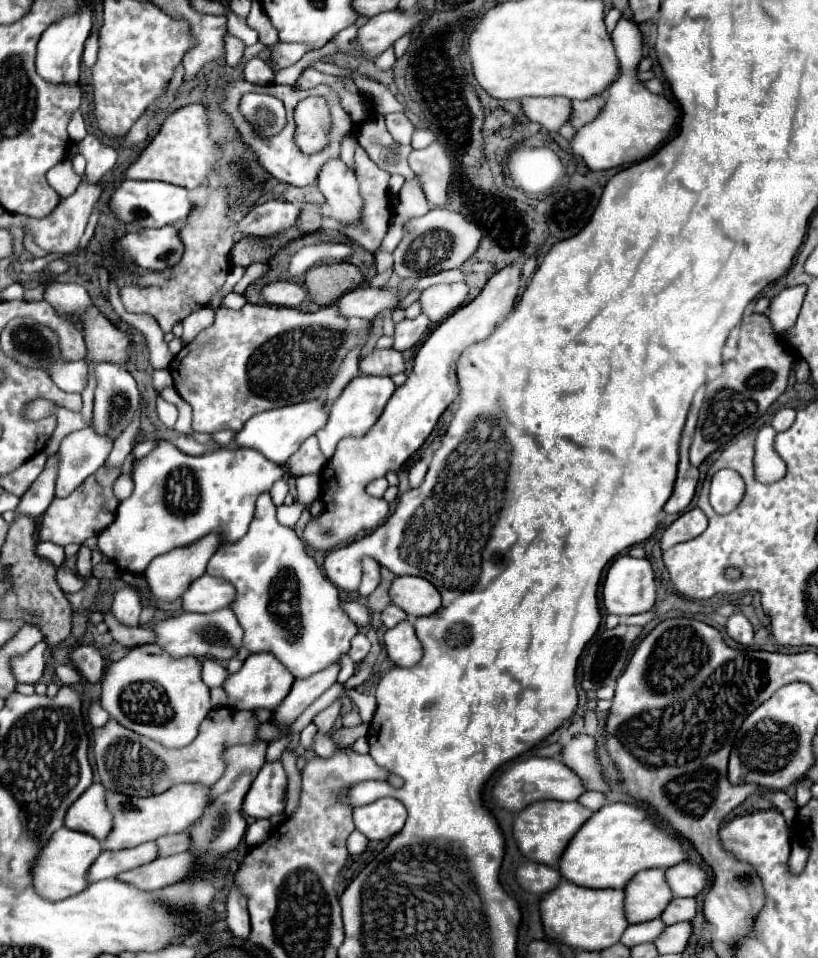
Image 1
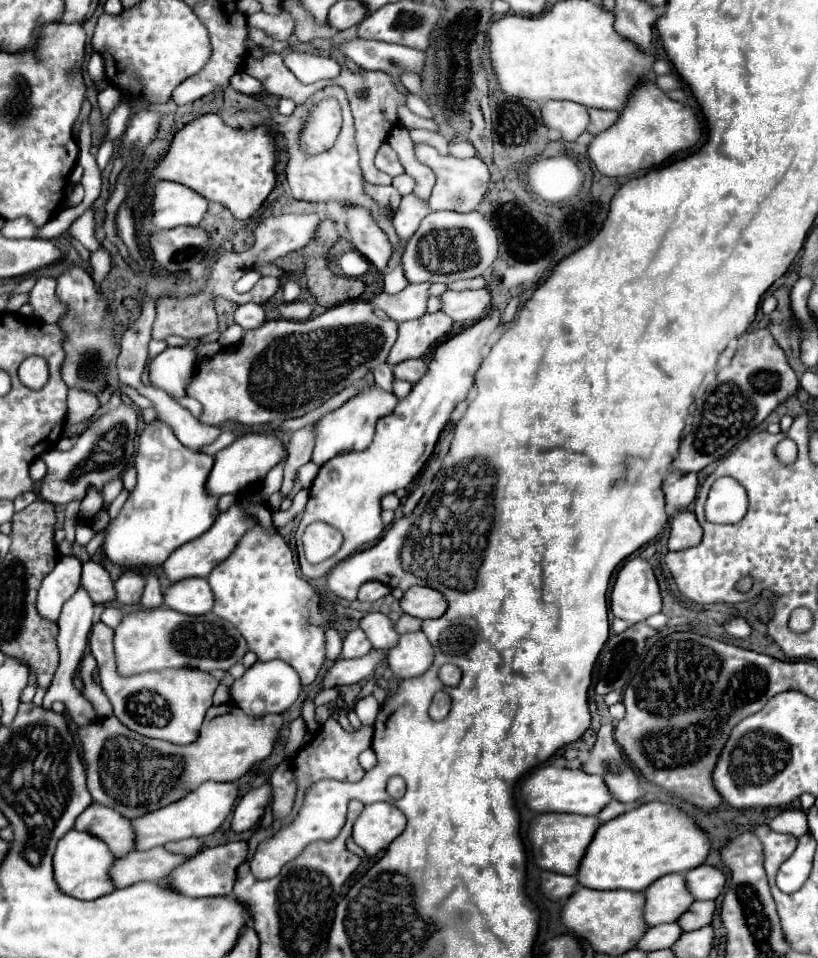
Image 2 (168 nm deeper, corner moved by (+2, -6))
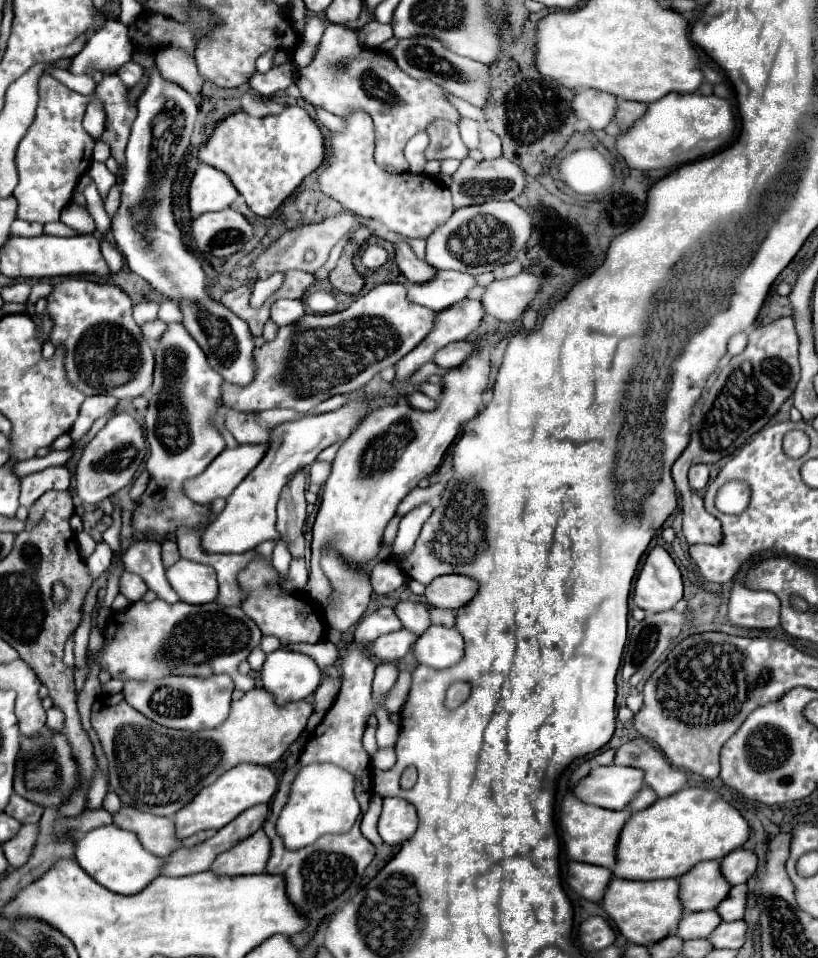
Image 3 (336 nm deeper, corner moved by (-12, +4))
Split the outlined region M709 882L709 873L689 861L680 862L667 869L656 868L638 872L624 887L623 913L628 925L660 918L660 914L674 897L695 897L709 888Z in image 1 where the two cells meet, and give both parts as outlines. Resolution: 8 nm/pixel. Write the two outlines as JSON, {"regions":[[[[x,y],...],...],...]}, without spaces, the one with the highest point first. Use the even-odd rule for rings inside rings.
{"regions":[[[[689,861],[664,869],[664,873],[673,897],[695,897],[709,888],[709,873]]],[[[664,869],[638,872],[624,887],[623,913],[628,925],[660,918],[673,898]]]]}

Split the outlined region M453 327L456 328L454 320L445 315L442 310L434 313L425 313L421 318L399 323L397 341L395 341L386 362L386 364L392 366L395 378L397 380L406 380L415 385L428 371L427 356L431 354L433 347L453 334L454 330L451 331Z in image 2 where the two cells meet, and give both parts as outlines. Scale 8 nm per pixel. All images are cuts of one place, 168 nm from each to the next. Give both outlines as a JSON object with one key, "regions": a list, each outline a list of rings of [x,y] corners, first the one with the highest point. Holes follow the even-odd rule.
{"regions":[[[[442,310],[399,323],[398,338],[386,364],[394,367],[405,360],[427,358],[433,347],[453,334],[453,327],[456,328],[454,320]]],[[[428,358],[405,360],[392,367],[392,371],[397,380],[406,380],[415,385],[428,371]]]]}

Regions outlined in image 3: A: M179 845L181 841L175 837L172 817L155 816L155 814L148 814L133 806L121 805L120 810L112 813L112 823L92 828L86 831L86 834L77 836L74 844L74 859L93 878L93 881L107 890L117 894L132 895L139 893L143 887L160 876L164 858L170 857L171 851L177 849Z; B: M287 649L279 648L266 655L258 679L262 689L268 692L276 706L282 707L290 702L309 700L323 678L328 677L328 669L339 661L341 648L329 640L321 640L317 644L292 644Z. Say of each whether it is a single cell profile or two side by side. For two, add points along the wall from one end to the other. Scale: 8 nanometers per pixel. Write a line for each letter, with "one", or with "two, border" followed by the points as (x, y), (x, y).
A: two, border (111, 823), (134, 833), (136, 838), (149, 851), (163, 858)
B: two, border (286, 649), (300, 651), (311, 656), (319, 668), (322, 678)

